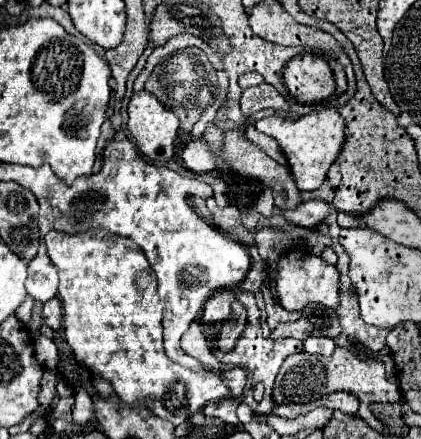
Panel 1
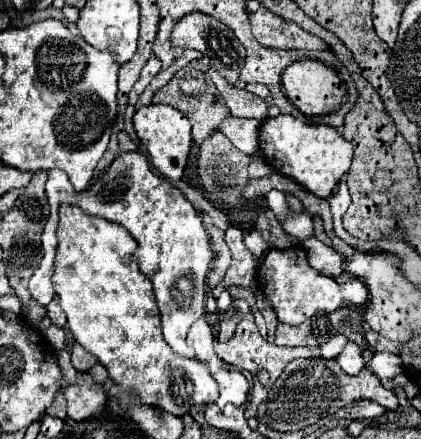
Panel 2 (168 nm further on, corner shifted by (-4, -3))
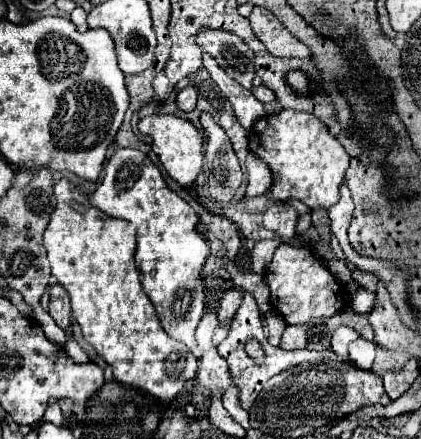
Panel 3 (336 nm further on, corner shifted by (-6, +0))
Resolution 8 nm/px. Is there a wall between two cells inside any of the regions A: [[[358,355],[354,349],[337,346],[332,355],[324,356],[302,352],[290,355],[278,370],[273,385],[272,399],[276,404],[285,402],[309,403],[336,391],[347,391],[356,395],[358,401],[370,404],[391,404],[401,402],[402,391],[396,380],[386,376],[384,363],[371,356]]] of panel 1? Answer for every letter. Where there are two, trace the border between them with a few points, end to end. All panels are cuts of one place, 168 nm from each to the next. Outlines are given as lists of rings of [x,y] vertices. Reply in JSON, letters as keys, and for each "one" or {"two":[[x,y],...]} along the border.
{"A":"one"}

